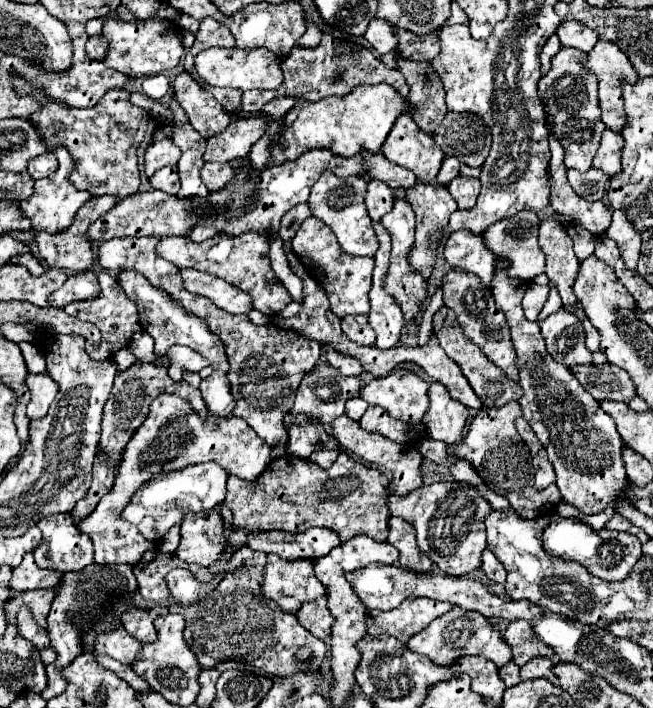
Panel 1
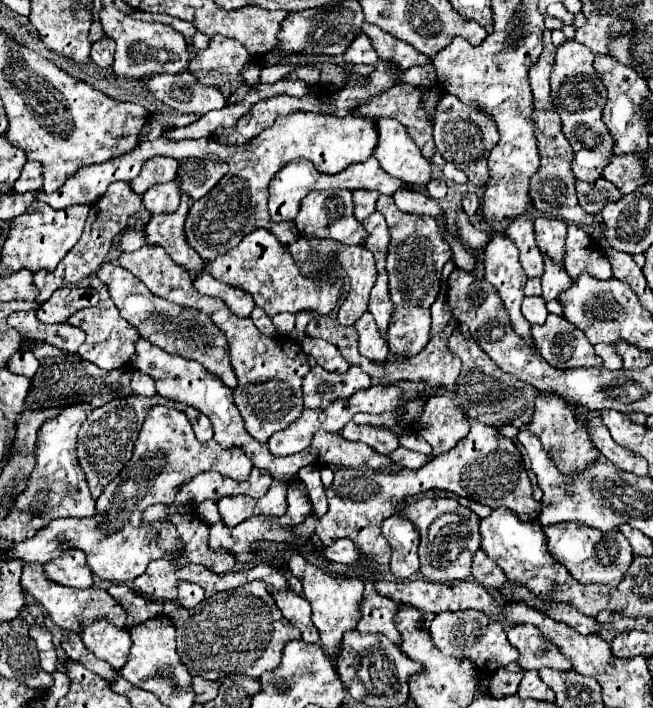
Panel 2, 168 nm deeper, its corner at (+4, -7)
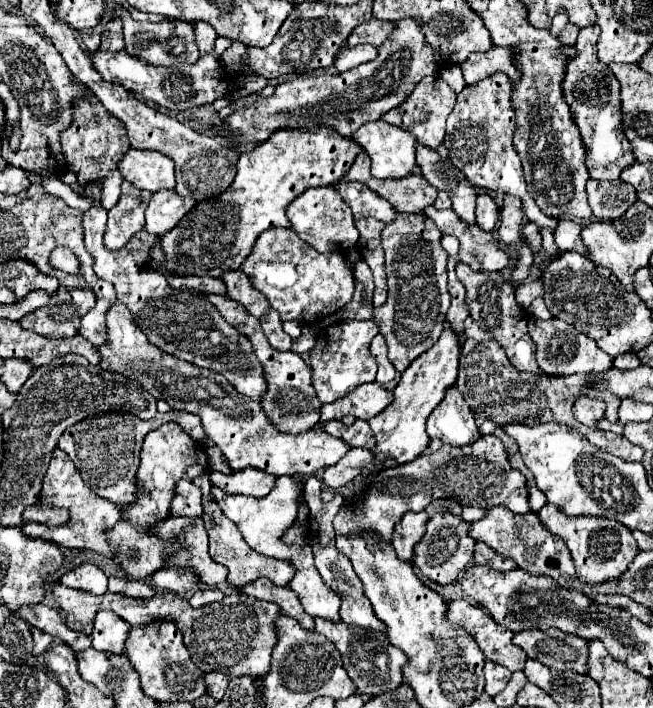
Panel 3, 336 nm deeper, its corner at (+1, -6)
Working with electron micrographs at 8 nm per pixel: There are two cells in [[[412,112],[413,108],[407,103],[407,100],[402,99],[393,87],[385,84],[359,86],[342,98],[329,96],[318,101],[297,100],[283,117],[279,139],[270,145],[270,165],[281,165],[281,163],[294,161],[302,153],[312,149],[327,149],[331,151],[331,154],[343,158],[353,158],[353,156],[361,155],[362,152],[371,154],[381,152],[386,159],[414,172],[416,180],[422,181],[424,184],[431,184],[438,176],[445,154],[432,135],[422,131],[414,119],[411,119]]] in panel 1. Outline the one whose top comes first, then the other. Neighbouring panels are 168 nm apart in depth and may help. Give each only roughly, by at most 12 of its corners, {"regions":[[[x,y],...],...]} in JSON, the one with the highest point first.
{"regions":[[[390,85],[297,100],[270,165],[381,152],[413,108]],[[408,113],[395,119],[381,154],[431,184],[445,157]]]}

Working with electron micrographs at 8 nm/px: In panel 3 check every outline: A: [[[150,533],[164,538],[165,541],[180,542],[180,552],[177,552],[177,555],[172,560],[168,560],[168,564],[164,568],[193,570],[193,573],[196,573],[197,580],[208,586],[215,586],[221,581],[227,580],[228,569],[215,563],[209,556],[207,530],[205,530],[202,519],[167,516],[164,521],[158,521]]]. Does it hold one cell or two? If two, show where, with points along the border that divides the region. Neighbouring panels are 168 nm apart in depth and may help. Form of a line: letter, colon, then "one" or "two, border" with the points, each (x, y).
A: one

